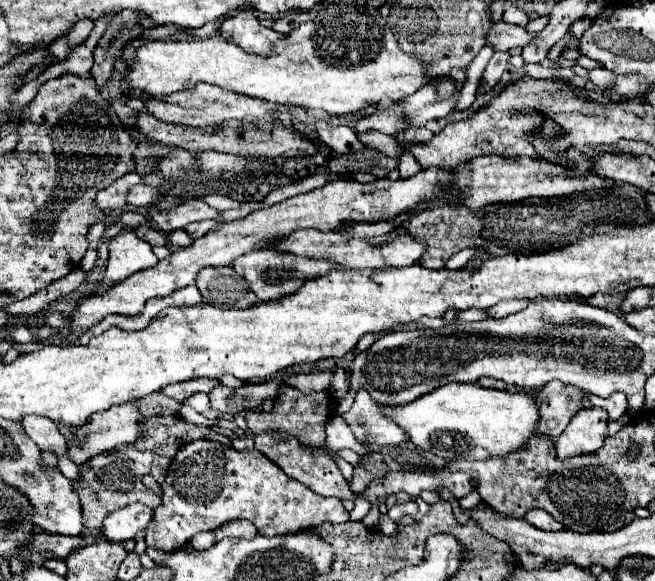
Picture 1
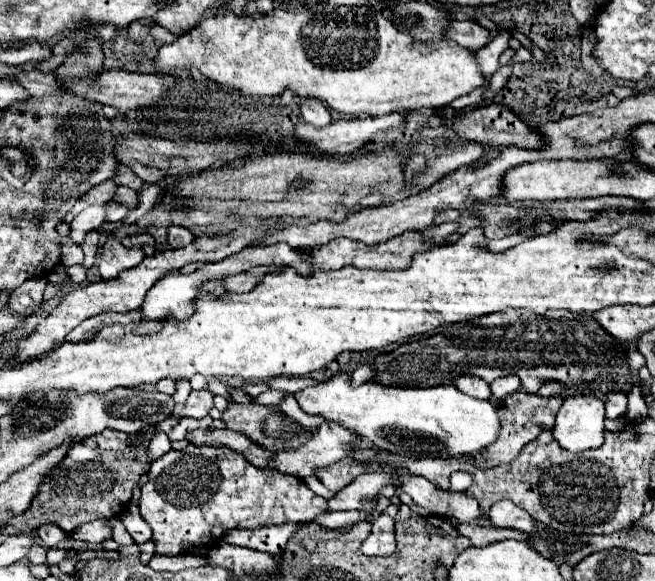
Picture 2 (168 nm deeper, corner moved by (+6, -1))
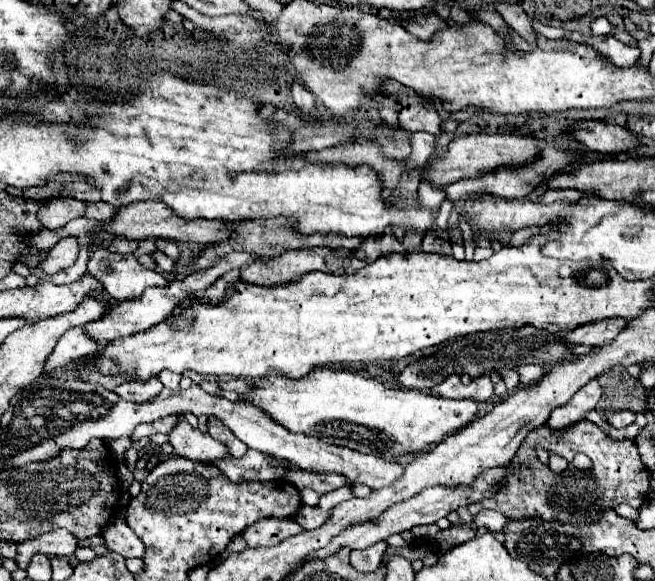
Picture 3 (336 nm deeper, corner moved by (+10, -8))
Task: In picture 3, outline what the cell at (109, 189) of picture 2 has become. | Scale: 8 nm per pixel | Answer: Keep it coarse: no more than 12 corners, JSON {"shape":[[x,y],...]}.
{"shape":[[56,198],[38,210],[50,230],[82,216],[84,202]]}

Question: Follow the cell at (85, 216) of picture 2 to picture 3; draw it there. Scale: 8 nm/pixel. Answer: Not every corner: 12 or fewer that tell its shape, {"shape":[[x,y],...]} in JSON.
{"shape":[[64,238],[40,262],[44,274],[72,266],[78,258],[78,242]]}

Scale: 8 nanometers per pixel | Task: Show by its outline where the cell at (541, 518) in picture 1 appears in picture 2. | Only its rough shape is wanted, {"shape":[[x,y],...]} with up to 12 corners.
{"shape":[[498,501],[488,517],[494,527],[524,533],[538,531],[538,523],[510,501]]}

